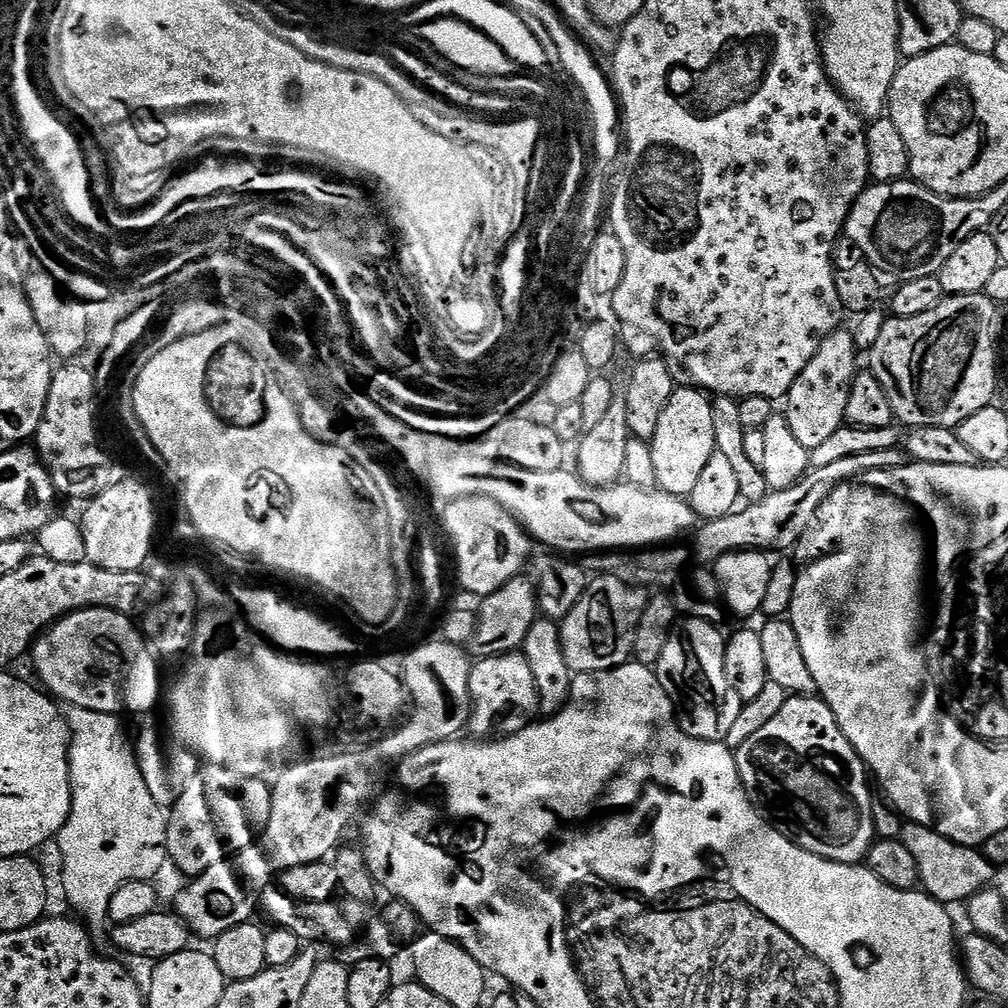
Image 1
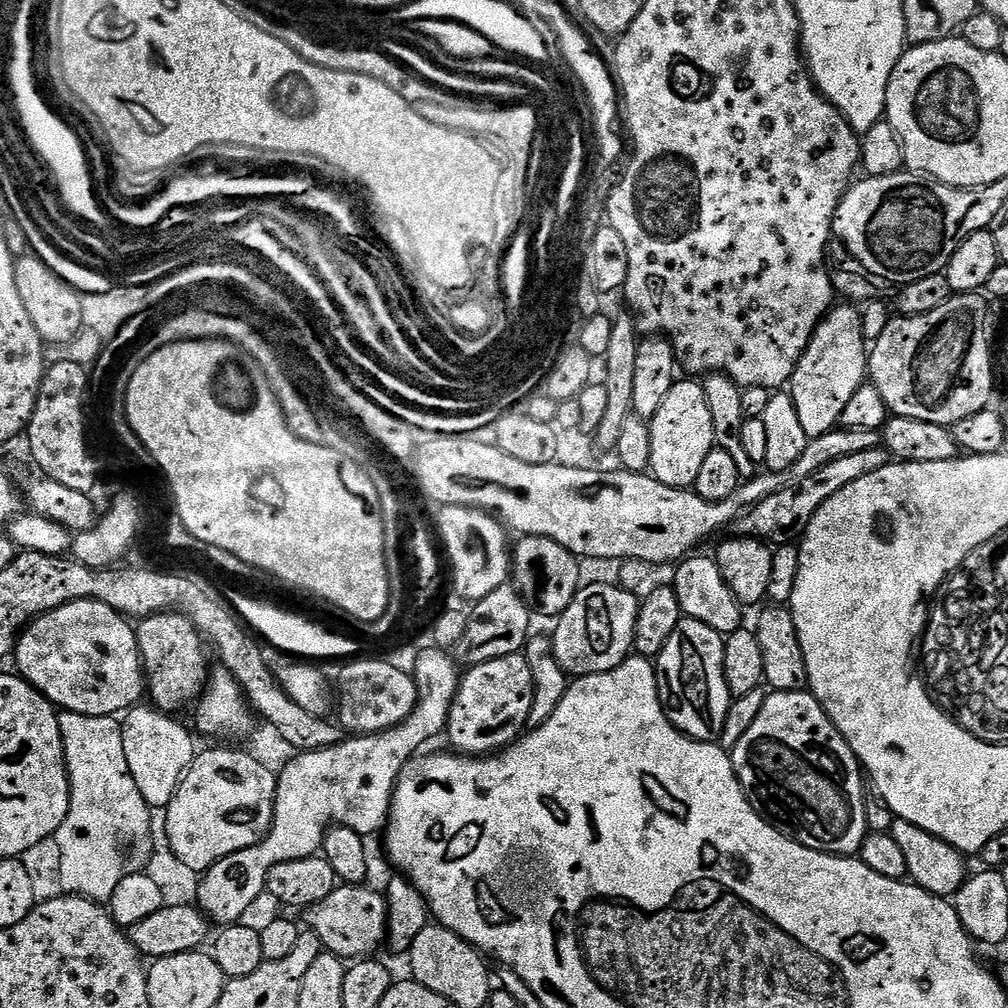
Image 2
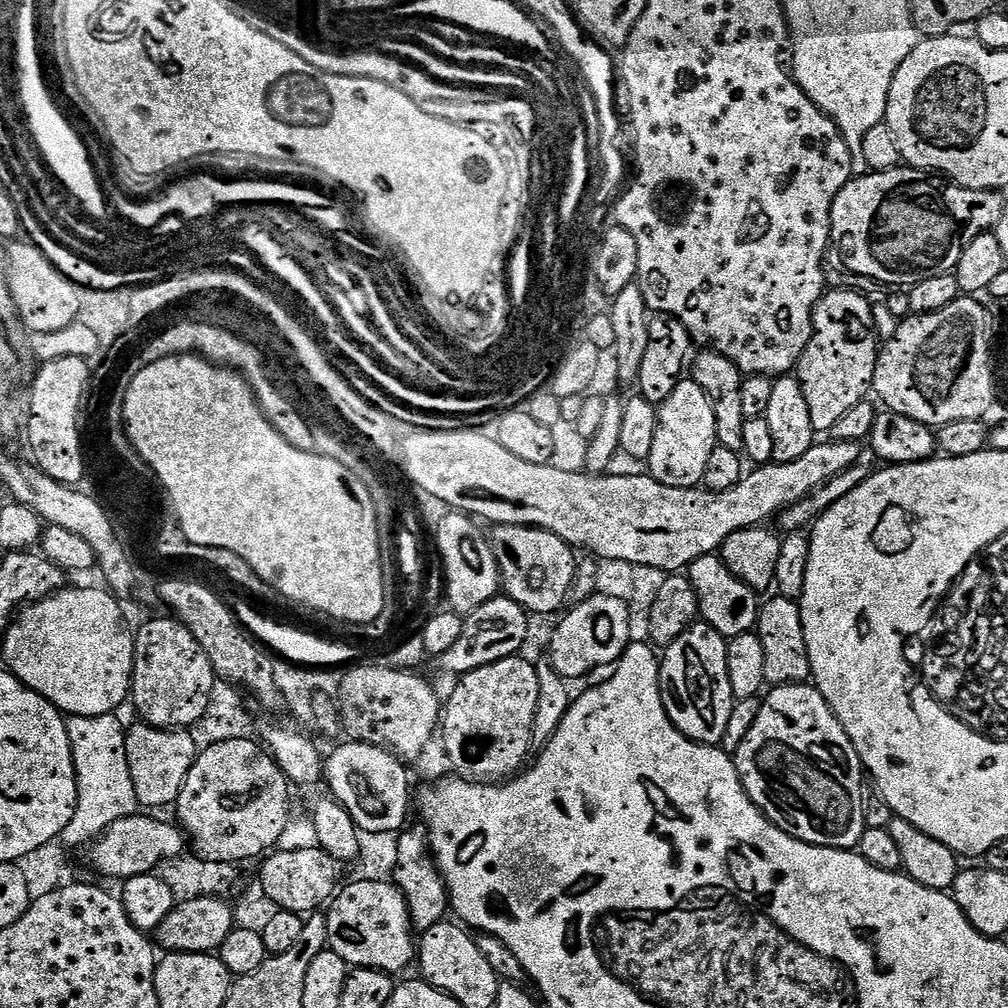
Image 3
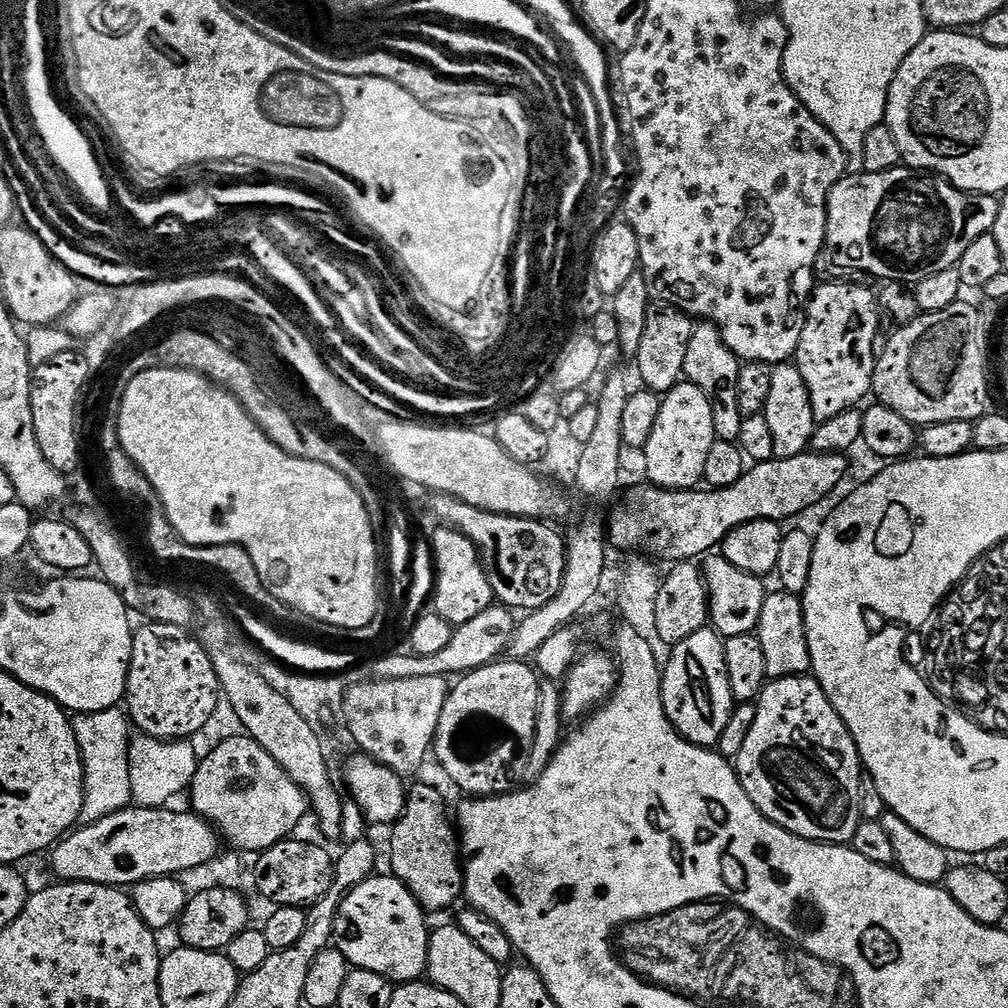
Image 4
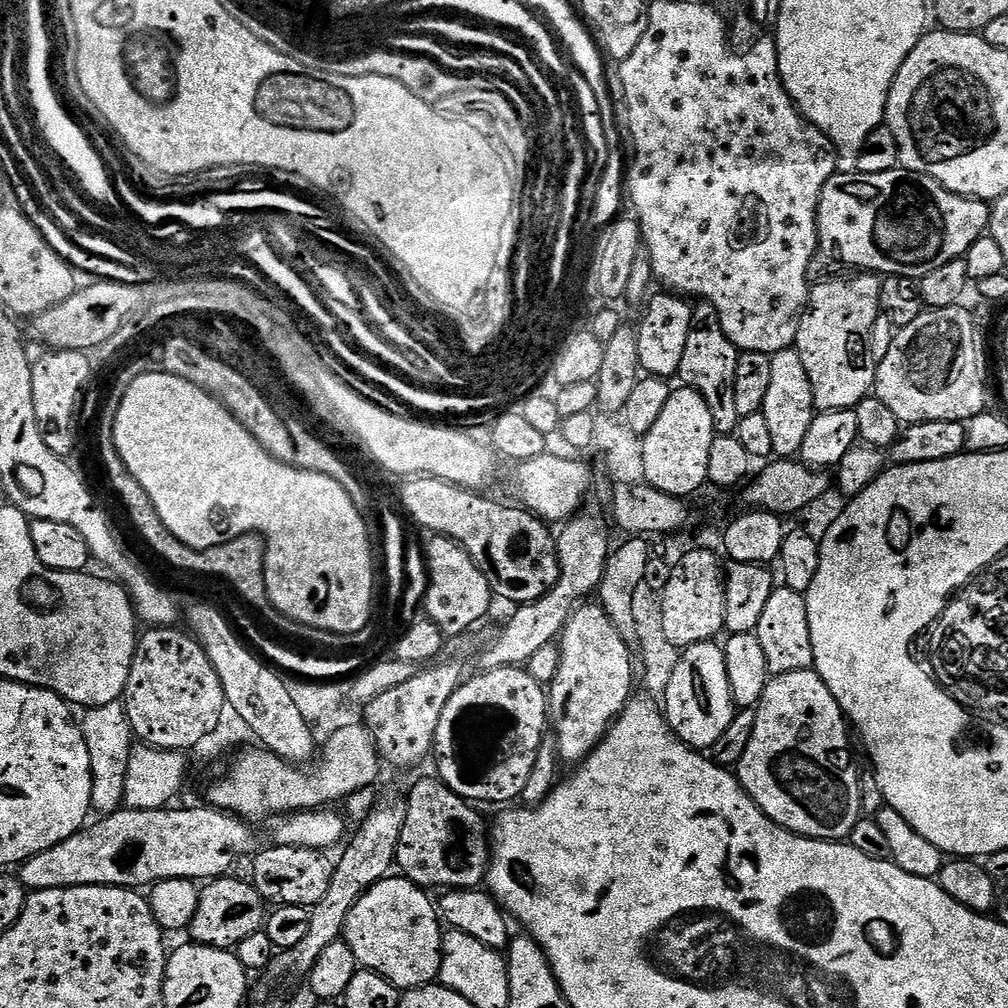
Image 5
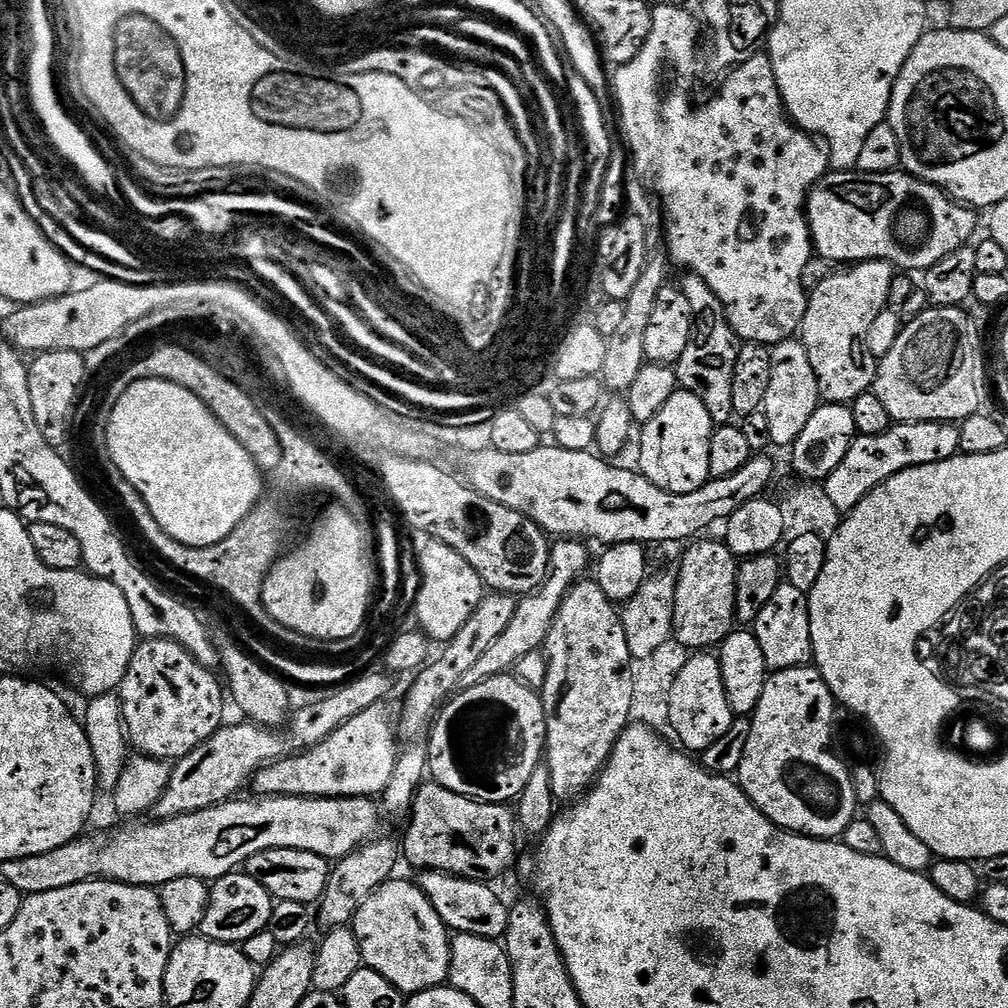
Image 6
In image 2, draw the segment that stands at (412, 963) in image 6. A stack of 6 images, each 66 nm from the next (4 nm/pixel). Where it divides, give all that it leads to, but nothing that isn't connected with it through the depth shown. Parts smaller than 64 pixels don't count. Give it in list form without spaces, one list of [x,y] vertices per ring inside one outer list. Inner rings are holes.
[[[358,884],[338,886],[322,902],[307,909],[307,927],[316,933],[321,945],[332,955],[355,962],[371,957],[388,935],[388,901],[383,895]]]

